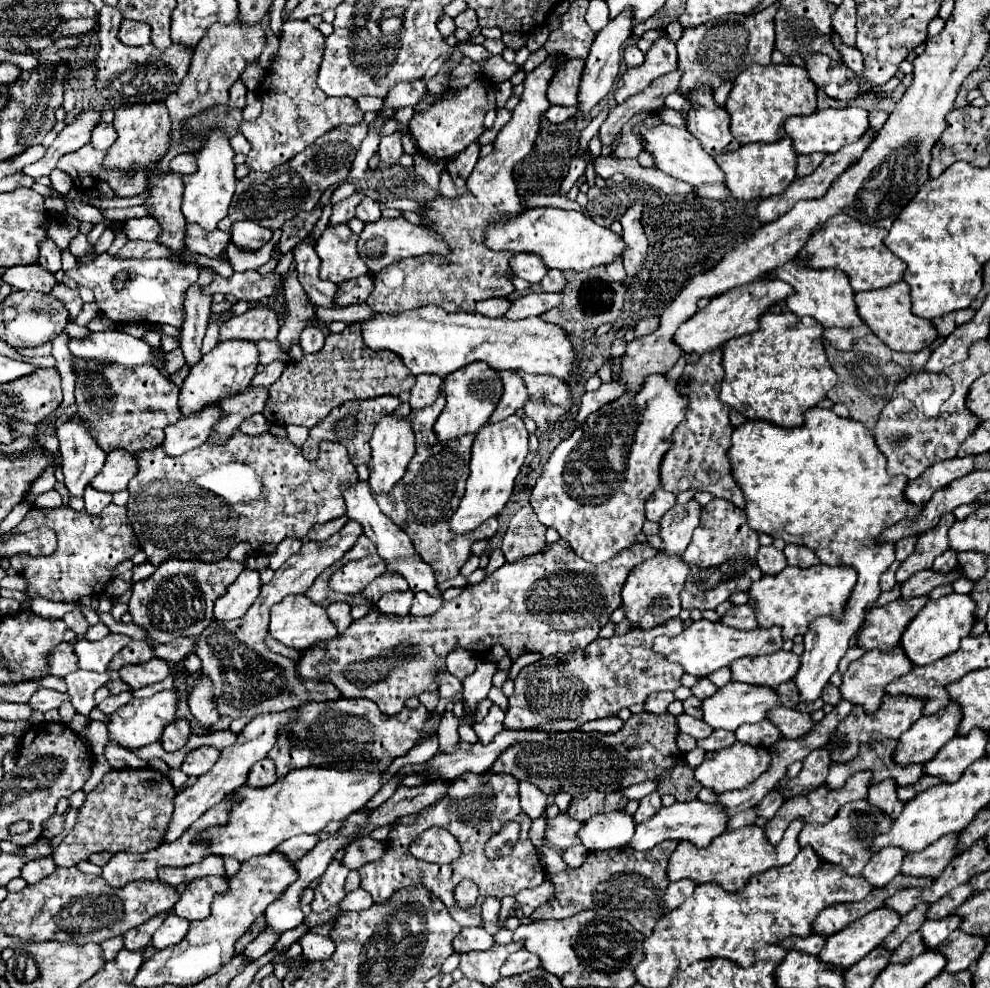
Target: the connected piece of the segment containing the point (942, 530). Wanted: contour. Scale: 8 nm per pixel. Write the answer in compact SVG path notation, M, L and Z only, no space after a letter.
M945 513L935 529L929 529L927 533L919 535L915 551L905 559L905 563L901 563L901 567L897 571L897 581L899 583L907 581L913 573L919 573L923 569L931 569L933 567L935 557L949 549L947 531L951 529L953 523L955 523L955 515L953 513Z

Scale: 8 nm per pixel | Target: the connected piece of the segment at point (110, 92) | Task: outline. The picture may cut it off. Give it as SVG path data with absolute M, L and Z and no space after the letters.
M103 7L99 11L99 41L101 49L97 55L97 91L115 103L137 105L151 101L165 101L167 93L179 89L183 77L187 75L193 49L183 49L183 45L169 45L167 49L155 49L153 45L145 47L127 47L119 41L119 21L121 13L117 7Z

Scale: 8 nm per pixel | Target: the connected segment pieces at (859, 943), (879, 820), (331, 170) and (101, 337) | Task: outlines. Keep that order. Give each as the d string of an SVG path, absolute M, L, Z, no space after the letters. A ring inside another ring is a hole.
M885 905L863 915L855 925L847 925L839 933L827 937L819 959L825 963L839 965L843 969L855 965L869 951L879 947L883 939L899 925L901 915L887 909Z
M859 799L843 805L843 809L839 809L839 813L829 823L805 823L803 831L799 833L799 843L801 847L811 845L823 861L843 867L849 875L861 875L863 867L873 857L869 839L877 837L879 833L885 833L891 827L891 823L893 819L887 817L887 813L879 813L879 809L871 809L871 805L867 805L867 799Z
M361 121L359 125L341 125L331 133L319 137L313 145L305 151L295 155L289 163L281 165L281 169L259 173L251 171L247 177L237 179L237 191L231 201L229 215L219 221L219 229L231 231L235 221L241 219L261 219L261 226L271 230L271 219L293 219L299 211L311 211L327 187L343 183L347 179L347 169L351 169L351 157L355 157L355 149L359 149L363 137L367 137L367 123ZM249 207L249 213L245 213Z
M105 331L105 333L91 333L87 339L71 339L69 349L75 357L87 359L103 359L123 367L135 365L155 365L155 349L137 337L131 337L125 331Z

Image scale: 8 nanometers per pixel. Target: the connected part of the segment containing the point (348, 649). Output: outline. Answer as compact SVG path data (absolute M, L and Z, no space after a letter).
M557 541L549 547L545 547L541 553L523 557L513 563L505 563L499 567L493 575L483 579L477 585L469 585L461 591L457 599L445 601L443 607L431 615L431 617L413 617L413 615L385 615L377 609L369 611L363 619L357 619L351 623L351 627L331 639L329 643L319 643L313 649L307 649L303 657L297 661L297 673L303 679L315 679L315 681L331 681L343 697L365 697L379 705L383 713L399 713L399 709L405 705L405 699L419 697L425 691L439 691L437 685L437 673L445 669L445 657L451 653L451 649L467 649L473 655L489 651L493 645L503 645L511 659L519 659L525 653L539 653L543 657L555 655L555 653L567 653L571 647L587 647L593 639L597 639L597 633L601 627L609 623L611 613L621 607L621 589L625 585L625 579L629 571L639 565L641 561L655 555L655 549L649 547L649 543L641 543L641 553L635 551L635 547L623 549L619 557L613 557L611 561L605 561L603 565L591 565L583 561L567 541Z

